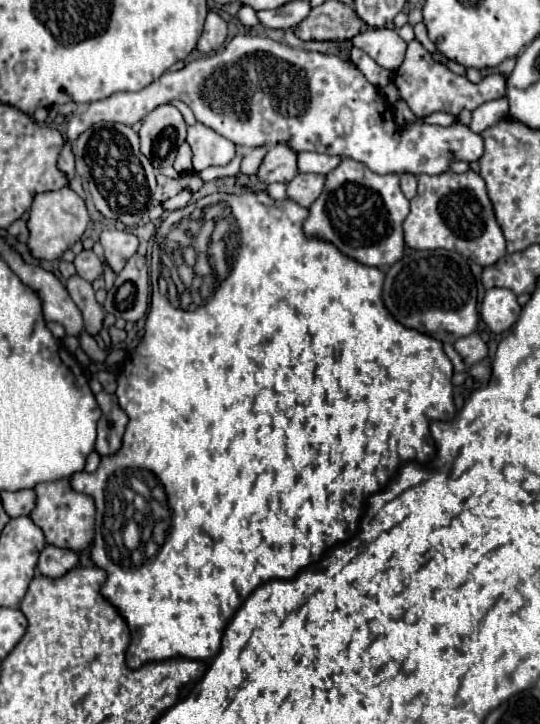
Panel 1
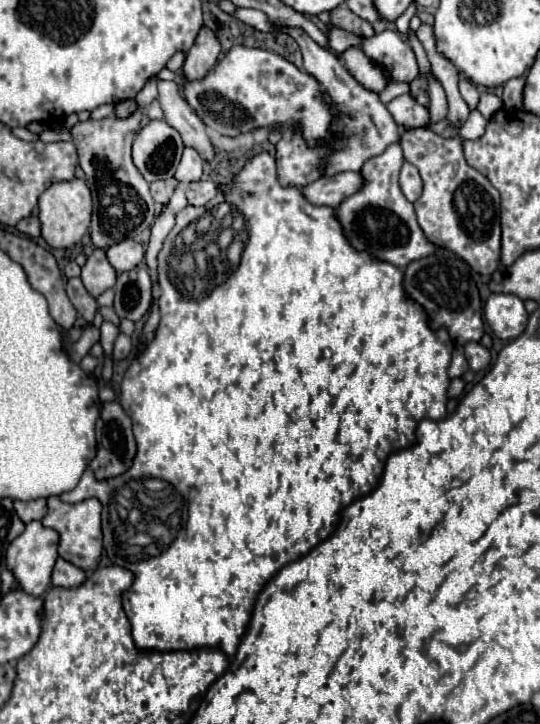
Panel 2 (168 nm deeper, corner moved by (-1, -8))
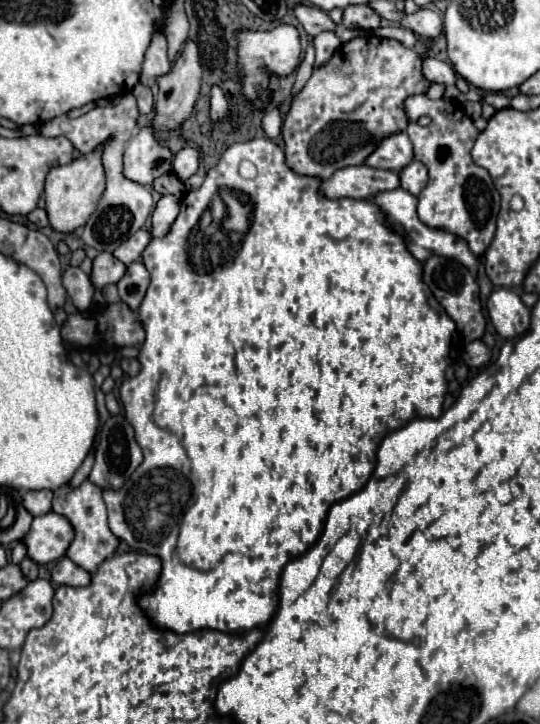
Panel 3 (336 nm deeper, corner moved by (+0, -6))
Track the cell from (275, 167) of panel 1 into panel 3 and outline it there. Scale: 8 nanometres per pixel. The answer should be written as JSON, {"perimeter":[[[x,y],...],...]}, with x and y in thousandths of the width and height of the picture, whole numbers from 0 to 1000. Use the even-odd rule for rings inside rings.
{"perimeter":[[[659,50],[633,61],[600,91],[581,94],[559,127],[541,138],[541,149],[522,177],[533,229],[548,240],[589,243],[596,249],[607,249],[622,235],[674,227],[678,218],[715,188],[748,182],[756,174],[748,138],[767,130],[789,130],[800,116],[781,102],[781,83],[789,75],[793,61],[781,55],[774,55],[763,66],[752,66],[737,55],[700,50]]]}

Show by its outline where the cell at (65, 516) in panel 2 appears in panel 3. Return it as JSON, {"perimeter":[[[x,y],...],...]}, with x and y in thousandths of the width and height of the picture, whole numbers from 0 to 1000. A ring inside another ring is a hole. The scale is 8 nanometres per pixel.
{"perimeter":[[[156,663],[144,674],[130,674],[130,669],[119,669],[115,674],[107,674],[100,680],[100,691],[96,691],[96,704],[122,713],[137,732],[141,732],[141,743],[133,746],[122,768],[141,776],[148,785],[163,787],[167,793],[174,793],[181,787],[181,782],[215,762],[222,746],[204,735],[200,721],[196,721],[196,699],[189,691],[189,677],[170,669],[167,663]]]}

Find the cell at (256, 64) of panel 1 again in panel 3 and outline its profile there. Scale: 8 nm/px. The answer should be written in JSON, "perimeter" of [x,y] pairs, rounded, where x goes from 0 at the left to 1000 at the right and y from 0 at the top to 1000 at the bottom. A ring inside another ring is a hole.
{"perimeter":[[[393,122],[393,138],[389,138],[389,160],[393,166],[407,169],[426,157],[426,146],[422,146],[422,135],[407,122]]]}

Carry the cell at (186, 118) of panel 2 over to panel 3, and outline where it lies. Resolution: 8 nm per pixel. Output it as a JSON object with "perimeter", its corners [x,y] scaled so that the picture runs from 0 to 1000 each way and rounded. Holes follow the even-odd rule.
{"perimeter":[[[289,39],[285,50],[281,50],[281,58],[278,58],[278,64],[270,69],[270,77],[267,77],[259,113],[270,116],[270,119],[281,119],[289,105],[296,105],[311,97],[315,97],[315,86],[311,86],[311,77],[307,77],[307,52],[304,52],[300,41]]]}

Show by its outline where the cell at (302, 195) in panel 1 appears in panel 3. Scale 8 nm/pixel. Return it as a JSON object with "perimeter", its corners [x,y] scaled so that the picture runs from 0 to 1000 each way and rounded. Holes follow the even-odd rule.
{"perimeter":[[[648,229],[615,240],[596,251],[596,268],[607,273],[674,273],[685,276],[704,265],[733,262],[741,243],[722,235],[700,235],[685,229]]]}

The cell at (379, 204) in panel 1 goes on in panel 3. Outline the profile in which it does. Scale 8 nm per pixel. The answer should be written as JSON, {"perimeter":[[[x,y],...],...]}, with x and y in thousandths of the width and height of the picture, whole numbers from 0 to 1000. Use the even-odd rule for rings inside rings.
{"perimeter":[[[733,260],[722,265],[704,265],[693,271],[693,279],[719,296],[722,312],[752,326],[752,340],[767,351],[770,359],[789,362],[796,354],[833,354],[833,356],[848,359],[852,365],[859,365],[863,370],[870,370],[870,376],[885,373],[885,354],[878,354],[878,348],[870,348],[867,334],[859,329],[833,323],[826,318],[815,318],[815,315],[796,315],[785,307],[778,307],[774,296],[770,296],[774,276],[770,276],[770,271],[759,271],[759,265],[752,265],[744,260]]]}

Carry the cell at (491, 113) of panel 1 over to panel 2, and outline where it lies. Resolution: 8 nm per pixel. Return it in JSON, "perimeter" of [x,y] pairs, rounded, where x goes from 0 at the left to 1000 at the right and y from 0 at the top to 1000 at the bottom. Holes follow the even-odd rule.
{"perimeter":[[[872,152],[865,169],[850,177],[850,188],[857,193],[883,193],[898,185],[898,174],[902,174],[902,166],[894,163],[894,157],[887,157],[887,152]]]}

